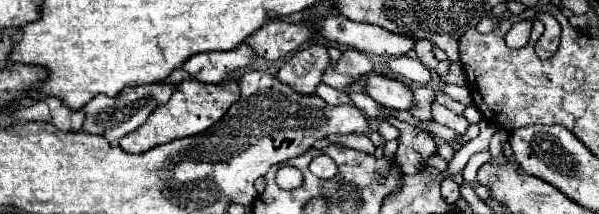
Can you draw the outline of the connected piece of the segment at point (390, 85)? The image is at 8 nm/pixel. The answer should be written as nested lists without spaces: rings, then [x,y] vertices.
[[[368,73],[368,75],[358,77],[354,81],[354,87],[362,89],[374,101],[378,101],[380,105],[384,105],[388,109],[404,109],[404,111],[414,109],[412,89],[398,79],[390,79],[390,77],[378,75],[378,73]]]

